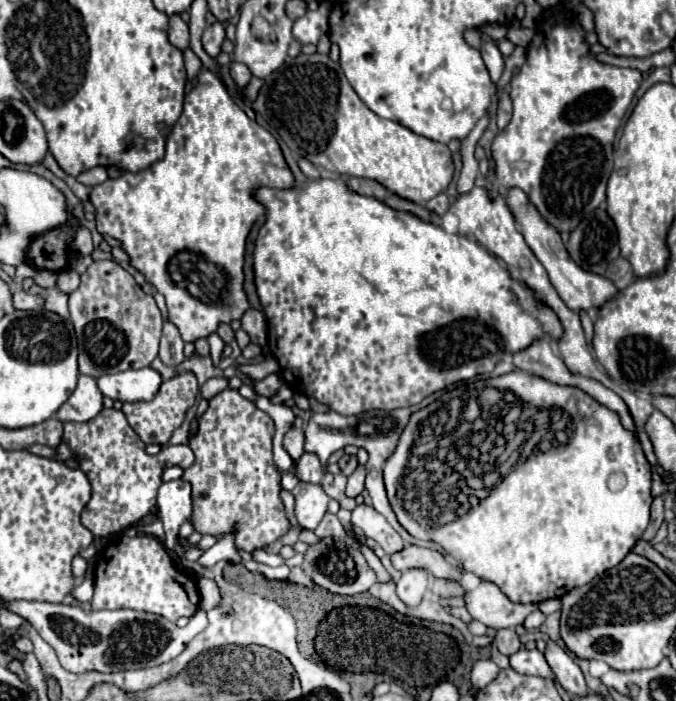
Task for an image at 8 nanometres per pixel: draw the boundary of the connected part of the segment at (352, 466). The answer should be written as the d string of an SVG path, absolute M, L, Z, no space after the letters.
M344 454L344 456L338 460L338 466L340 466L340 470L342 470L344 476L350 476L350 474L356 470L358 460L356 460L356 456L348 456L348 454Z

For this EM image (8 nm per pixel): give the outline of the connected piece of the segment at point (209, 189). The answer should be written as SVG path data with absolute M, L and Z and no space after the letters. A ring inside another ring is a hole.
M203 68L198 74L198 86L194 86L194 90L184 98L184 112L168 134L164 160L136 174L124 172L120 178L106 180L92 188L90 202L96 206L98 232L120 240L122 248L130 254L130 264L140 270L160 294L164 294L168 320L180 330L186 342L208 338L222 322L230 324L232 320L240 320L250 308L244 292L242 268L250 228L266 212L266 208L254 198L256 188L262 186L292 188L294 174L290 172L276 138L260 124L250 120L230 98L218 76ZM184 252L200 252L206 260L220 266L230 280L230 298L222 298L220 302L198 300L190 288L184 286Z

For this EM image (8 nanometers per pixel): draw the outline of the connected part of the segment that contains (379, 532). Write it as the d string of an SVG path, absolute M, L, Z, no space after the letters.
M366 504L356 506L356 510L352 512L352 524L356 528L364 530L364 534L368 538L374 538L388 556L392 556L392 552L400 552L400 548L404 548L404 540L400 538L400 534L372 506L366 506Z

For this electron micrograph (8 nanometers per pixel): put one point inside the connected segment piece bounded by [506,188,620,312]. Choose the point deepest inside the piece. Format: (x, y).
(585, 291)

